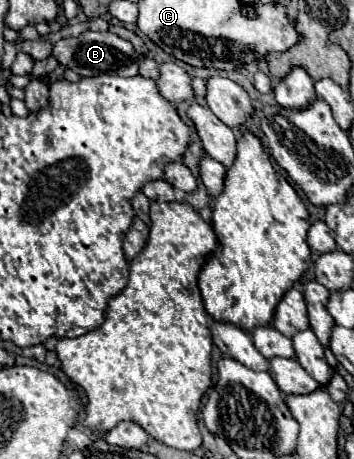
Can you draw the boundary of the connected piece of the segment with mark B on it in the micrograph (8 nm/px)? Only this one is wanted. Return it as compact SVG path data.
M84 31L80 37L60 39L54 45L52 55L58 59L58 63L70 67L72 71L80 73L82 77L92 77L92 75L134 77L134 75L138 75L138 65L144 59L140 53L136 53L132 43L128 43L126 39L120 39L118 35L112 35L110 31L104 31L104 33Z

